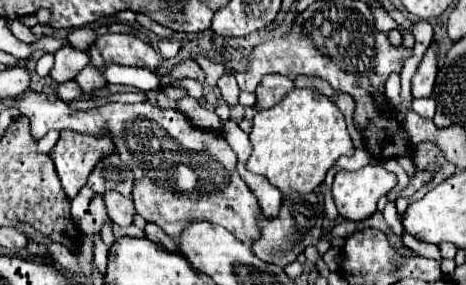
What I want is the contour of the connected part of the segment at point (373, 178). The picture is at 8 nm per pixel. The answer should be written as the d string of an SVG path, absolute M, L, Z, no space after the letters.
M368 164L362 170L356 172L338 172L334 176L334 184L332 184L332 196L334 196L334 204L338 208L338 214L346 220L352 222L362 222L366 218L370 218L376 212L376 204L382 196L386 196L394 186L398 184L396 176L388 170L382 168L382 164Z

